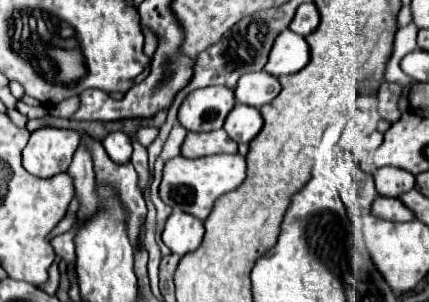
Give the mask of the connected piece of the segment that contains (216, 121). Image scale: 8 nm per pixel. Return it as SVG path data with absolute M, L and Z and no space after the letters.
M204 87L192 91L178 111L178 121L186 131L214 131L220 129L236 105L232 89Z

